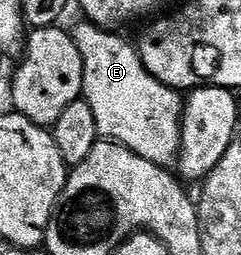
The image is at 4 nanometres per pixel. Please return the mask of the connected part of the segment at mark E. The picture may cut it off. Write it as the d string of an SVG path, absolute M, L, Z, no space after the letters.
M82 20L72 30L76 48L80 48L80 56L84 60L84 84L82 93L86 103L92 108L92 116L96 116L96 128L103 139L119 142L124 148L136 152L136 156L144 156L144 160L152 160L157 166L173 167L178 160L178 149L182 143L182 107L184 98L179 91L165 86L156 76L144 68L137 49L130 46L118 35L101 26L95 26L89 20Z

